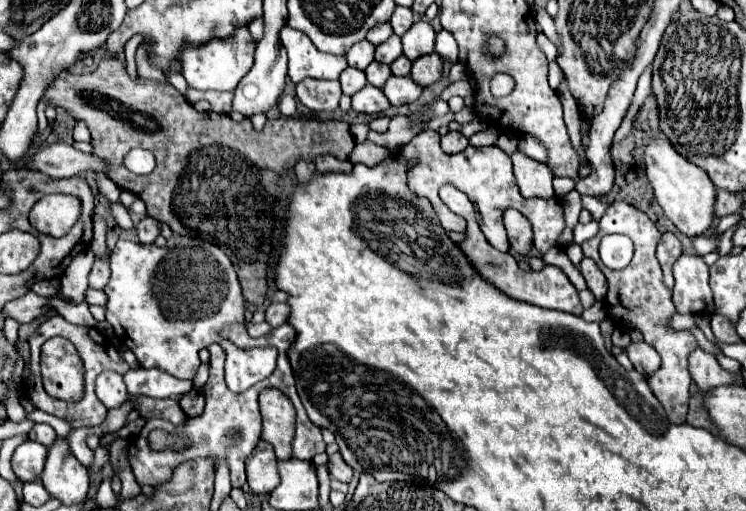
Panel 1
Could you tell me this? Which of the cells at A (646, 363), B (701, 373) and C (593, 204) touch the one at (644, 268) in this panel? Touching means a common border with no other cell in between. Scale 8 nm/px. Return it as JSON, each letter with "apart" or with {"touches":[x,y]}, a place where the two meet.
{"A":{"touches":[659,356]},"B":{"touches":[688,366]},"C":{"touches":[604,212]}}

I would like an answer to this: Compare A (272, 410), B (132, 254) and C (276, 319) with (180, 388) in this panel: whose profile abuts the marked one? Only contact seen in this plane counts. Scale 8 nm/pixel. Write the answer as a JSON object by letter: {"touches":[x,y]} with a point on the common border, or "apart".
{"A":"apart","B":{"touches":[168,373]},"C":"apart"}

